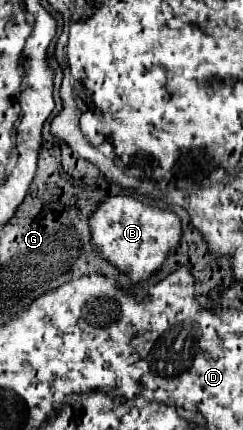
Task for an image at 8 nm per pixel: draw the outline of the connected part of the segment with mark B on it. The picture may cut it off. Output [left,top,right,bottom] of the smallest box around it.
[89,196,181,282]

